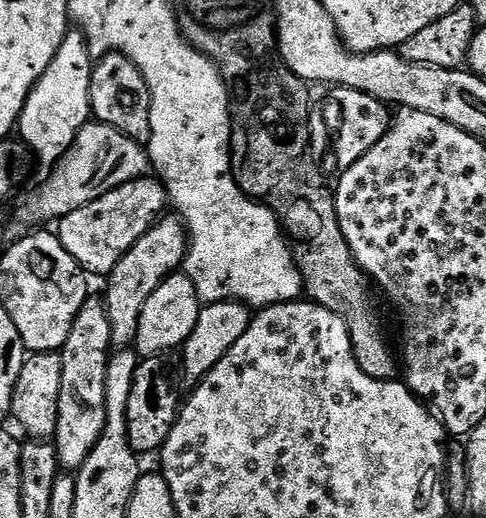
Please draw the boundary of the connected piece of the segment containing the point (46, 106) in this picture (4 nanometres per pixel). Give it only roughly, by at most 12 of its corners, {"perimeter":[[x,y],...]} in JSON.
{"perimeter":[[67,30],[17,134],[53,165],[91,122],[90,44]]}

